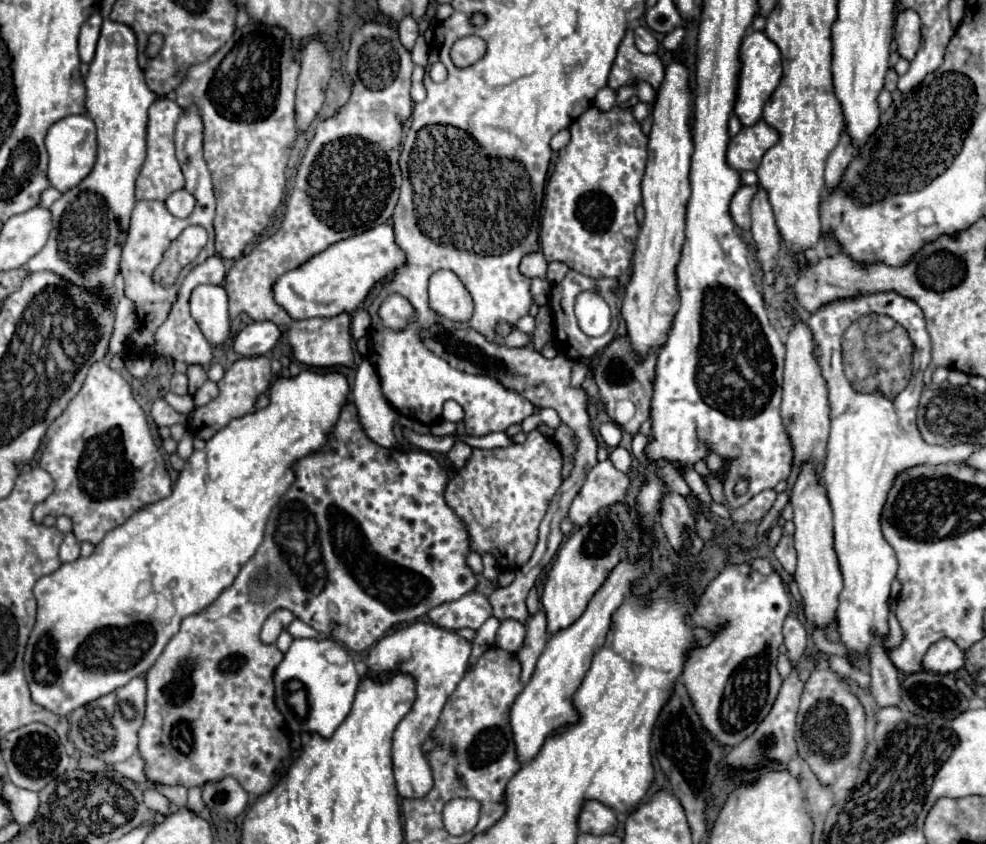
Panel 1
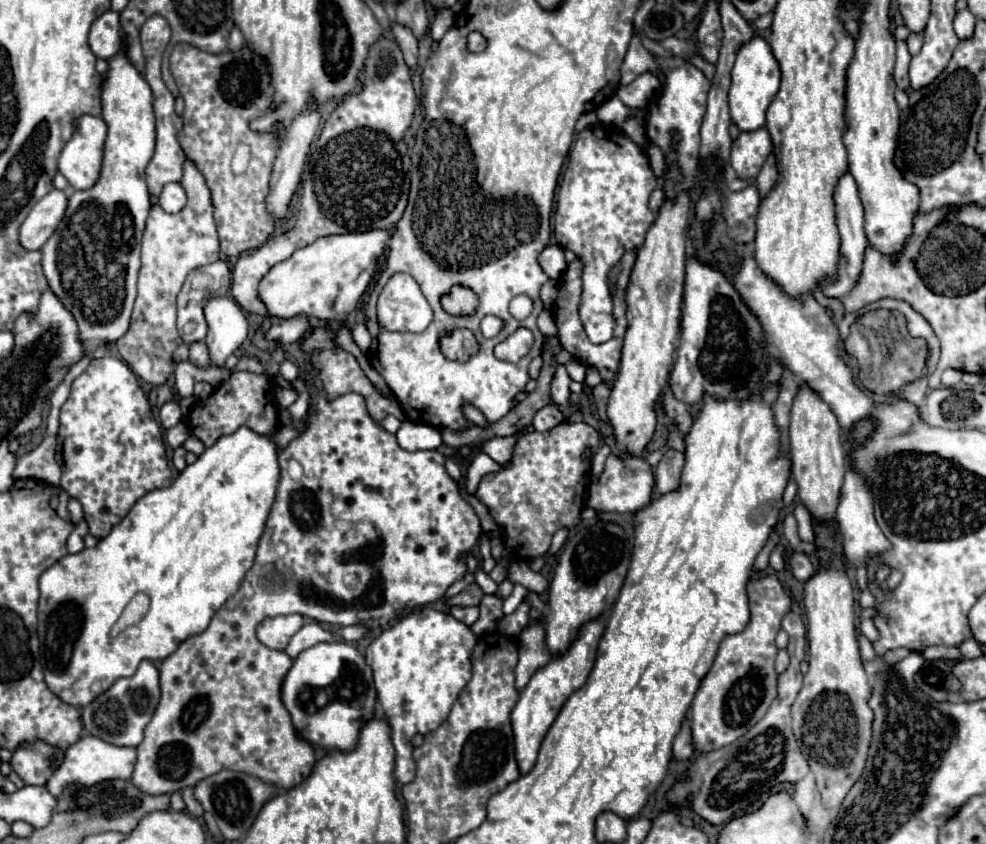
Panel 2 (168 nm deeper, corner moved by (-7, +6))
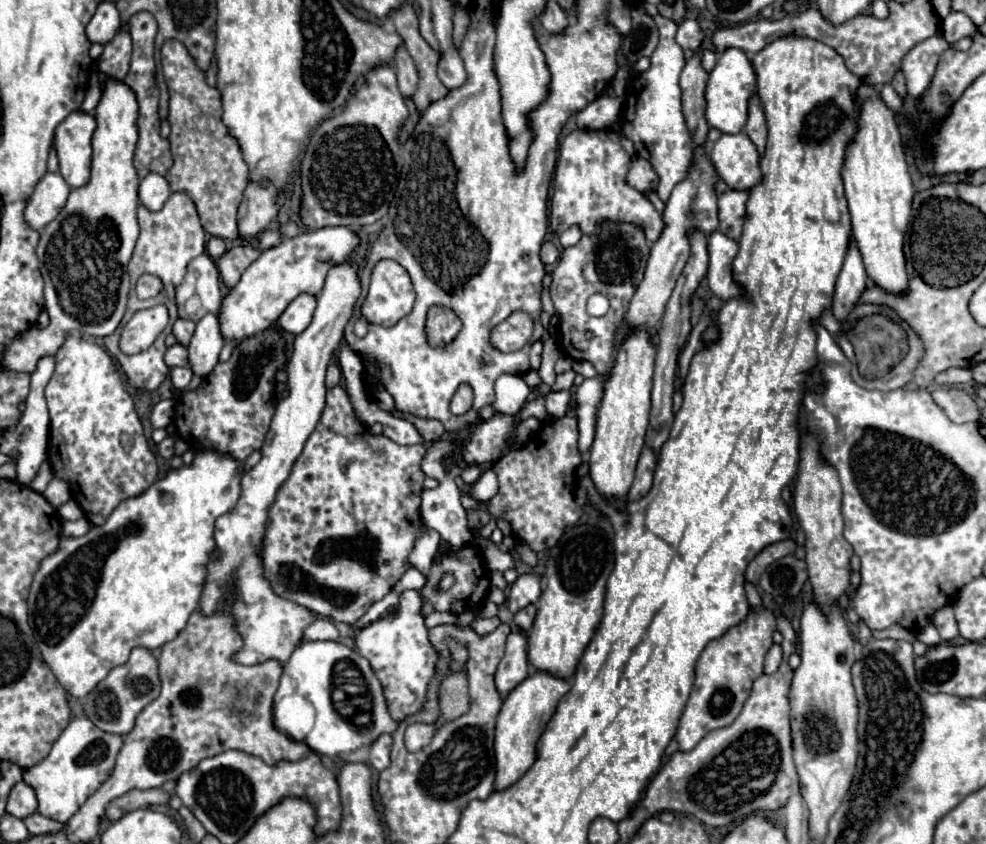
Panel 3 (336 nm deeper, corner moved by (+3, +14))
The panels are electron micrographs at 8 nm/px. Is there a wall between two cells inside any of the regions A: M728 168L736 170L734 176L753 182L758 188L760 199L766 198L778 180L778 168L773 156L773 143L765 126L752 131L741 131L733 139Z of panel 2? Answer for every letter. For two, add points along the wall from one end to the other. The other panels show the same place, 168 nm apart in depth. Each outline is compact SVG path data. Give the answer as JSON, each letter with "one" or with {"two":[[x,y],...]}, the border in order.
{"A":{"two":[[772,155],[763,162],[754,181]]}}

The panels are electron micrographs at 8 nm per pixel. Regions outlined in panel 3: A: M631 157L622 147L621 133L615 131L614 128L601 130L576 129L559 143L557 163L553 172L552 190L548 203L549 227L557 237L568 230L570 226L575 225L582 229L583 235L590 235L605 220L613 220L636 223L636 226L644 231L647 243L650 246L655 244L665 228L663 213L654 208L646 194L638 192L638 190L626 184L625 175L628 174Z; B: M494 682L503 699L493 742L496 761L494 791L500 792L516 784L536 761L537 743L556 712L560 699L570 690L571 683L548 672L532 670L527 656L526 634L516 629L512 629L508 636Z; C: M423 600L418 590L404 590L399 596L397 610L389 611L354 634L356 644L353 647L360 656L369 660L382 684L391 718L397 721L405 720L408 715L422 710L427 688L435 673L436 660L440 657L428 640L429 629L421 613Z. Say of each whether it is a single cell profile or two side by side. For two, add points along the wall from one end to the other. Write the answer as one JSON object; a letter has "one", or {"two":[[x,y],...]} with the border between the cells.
{"A":"one","B":{"two":[[532,670],[518,684],[503,699]]},"C":"one"}

